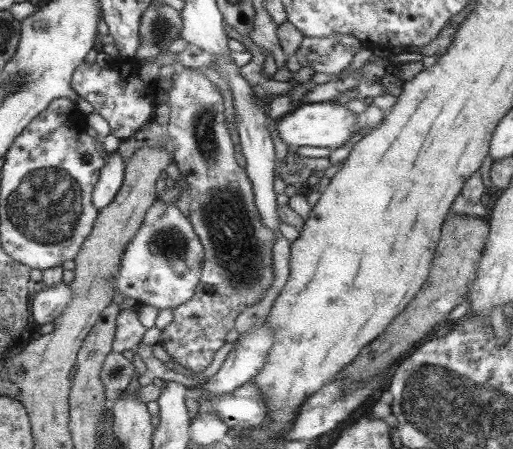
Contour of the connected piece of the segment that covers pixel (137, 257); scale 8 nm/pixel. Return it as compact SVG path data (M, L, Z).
M156 201L145 215L141 229L137 231L126 246L122 255L121 269L114 277L114 295L122 294L124 299L132 297L143 305L153 305L158 311L174 309L186 303L196 291L202 275L204 261L204 246L200 244L191 221L180 211L176 204Z

